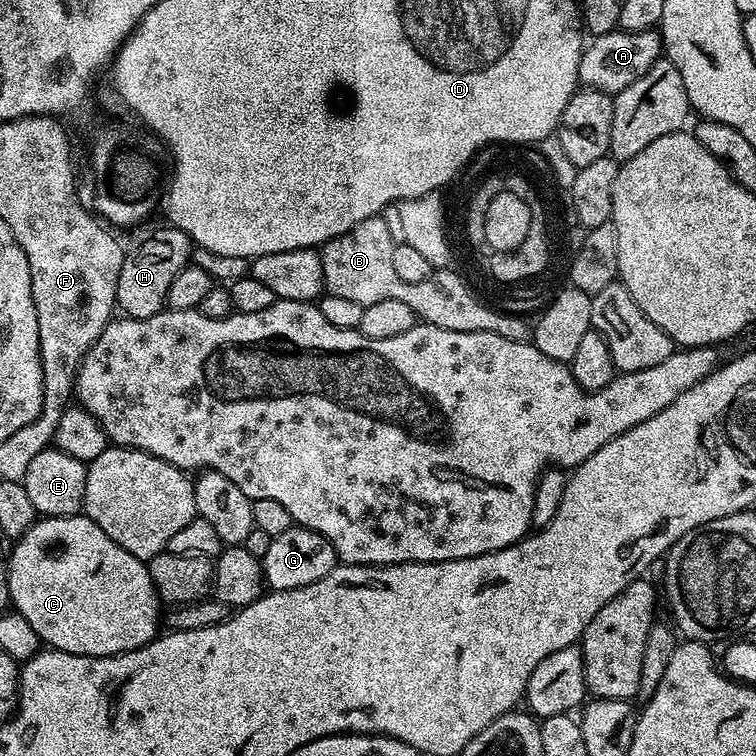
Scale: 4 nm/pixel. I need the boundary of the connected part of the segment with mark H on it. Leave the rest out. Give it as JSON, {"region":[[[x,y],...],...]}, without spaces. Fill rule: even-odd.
{"region":[[[163,227],[149,240],[142,241],[133,252],[131,249],[122,262],[122,270],[118,274],[116,308],[130,318],[150,318],[165,311],[170,282],[174,282],[178,273],[187,268],[191,261],[194,251],[191,238],[177,228]]]}

